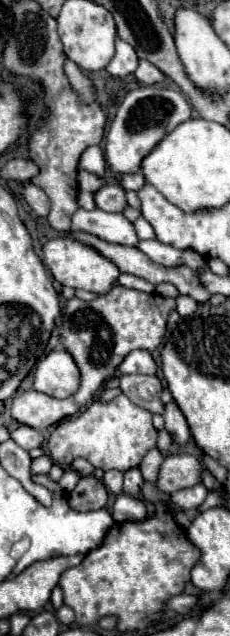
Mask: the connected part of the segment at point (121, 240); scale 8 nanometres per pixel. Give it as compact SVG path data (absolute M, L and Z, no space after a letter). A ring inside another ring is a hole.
M78 209L72 215L72 231L86 231L108 243L130 247L136 247L140 241L134 231L134 225L122 213L108 213L102 209Z

